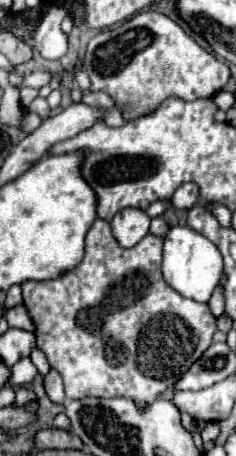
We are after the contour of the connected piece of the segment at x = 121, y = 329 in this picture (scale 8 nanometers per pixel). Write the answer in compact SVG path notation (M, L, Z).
M97 218L91 226L91 230L87 232L85 238L85 256L83 260L73 268L63 272L63 276L59 278L51 278L51 280L41 280L41 282L23 282L21 290L23 290L23 302L25 308L35 324L35 336L37 336L37 346L45 352L51 368L55 368L65 382L65 394L69 400L73 398L87 398L87 396L95 396L95 398L129 398L137 404L139 410L145 410L149 404L153 404L167 388L171 388L175 382L179 382L179 378L191 368L193 362L197 362L201 358L201 354L211 346L211 338L217 330L217 322L215 316L211 314L207 304L183 298L179 292L175 292L161 274L161 248L163 248L163 238L147 234L141 242L137 242L133 248L121 248L119 242L115 240L111 226L107 220Z

